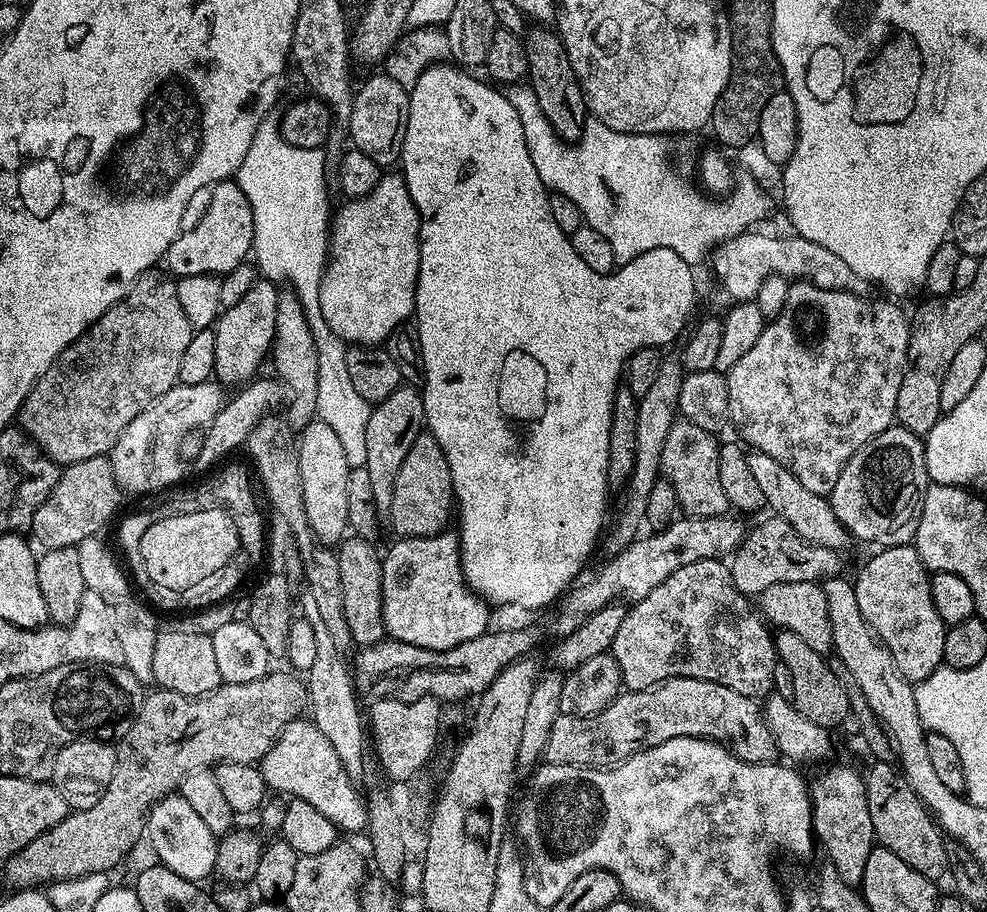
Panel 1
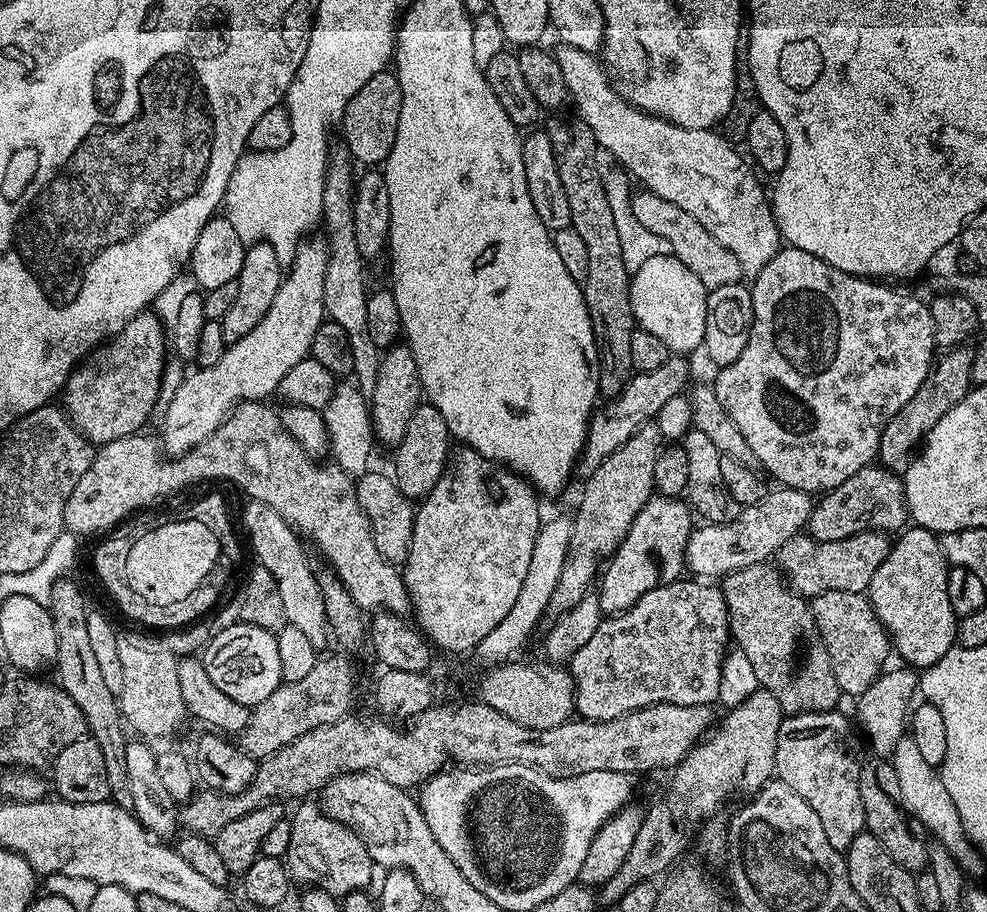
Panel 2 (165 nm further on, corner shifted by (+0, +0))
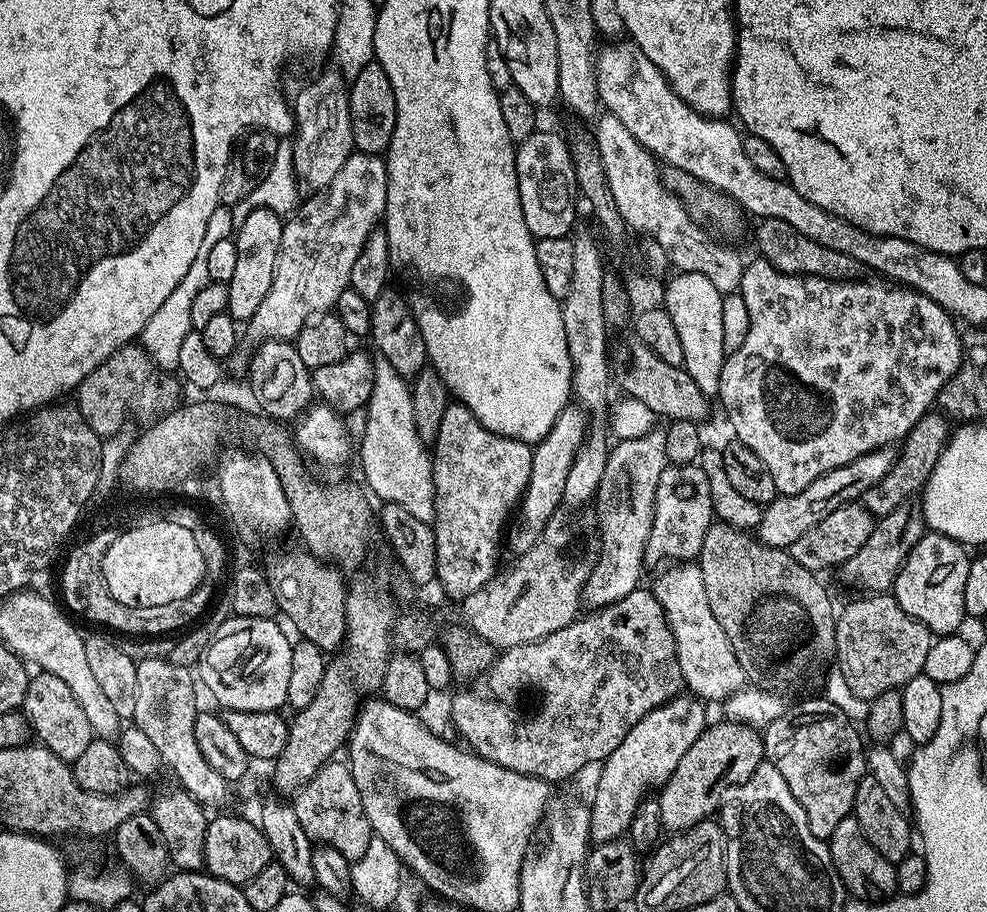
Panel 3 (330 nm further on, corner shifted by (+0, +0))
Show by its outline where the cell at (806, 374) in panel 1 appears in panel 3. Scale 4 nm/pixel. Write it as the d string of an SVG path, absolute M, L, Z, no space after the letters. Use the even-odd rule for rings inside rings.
M759 258L749 259L744 265L742 282L738 289L742 302L746 302L746 310L750 310L750 334L746 334L746 342L738 346L738 350L727 353L722 366L722 378L718 401L724 407L732 428L736 431L735 439L741 444L750 446L766 470L774 477L774 486L782 496L798 494L798 490L806 490L814 478L834 470L838 466L846 466L846 462L854 462L854 458L862 458L862 454L873 452L883 444L896 444L903 441L910 429L928 413L937 403L942 386L960 368L962 359L962 336L956 333L957 321L938 302L914 292L911 288L897 286L892 282L867 284L867 279L859 280L823 280L817 276L791 276L779 272L770 262Z

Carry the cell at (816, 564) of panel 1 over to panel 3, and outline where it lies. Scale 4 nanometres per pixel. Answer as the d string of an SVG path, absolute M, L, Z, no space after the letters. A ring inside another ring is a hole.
M916 502L898 506L898 510L890 510L890 514L879 517L876 529L872 531L870 538L866 538L862 550L858 550L854 558L850 558L842 565L845 582L857 584L858 587L864 588L860 590L868 594L887 593L895 584L898 570L902 570L910 550L918 546L925 531L924 509Z

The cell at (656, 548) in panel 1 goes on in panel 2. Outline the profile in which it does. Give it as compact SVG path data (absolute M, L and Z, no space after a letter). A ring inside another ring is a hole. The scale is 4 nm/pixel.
M780 486L770 490L766 498L762 498L762 502L741 507L734 522L721 524L704 522L693 527L684 551L687 571L696 578L716 578L712 576L723 578L734 570L771 561L782 546L782 542L797 535L807 525L813 507L814 500L809 493L797 488Z

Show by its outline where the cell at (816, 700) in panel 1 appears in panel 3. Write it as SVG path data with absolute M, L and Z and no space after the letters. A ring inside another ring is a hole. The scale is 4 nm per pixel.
M713 522L706 530L706 538L702 538L698 563L710 610L714 610L718 626L726 630L726 638L730 638L730 646L745 677L753 685L788 684L803 674L807 664L820 664L835 657L837 613L834 608L832 612L832 600L820 581L823 579L817 573L806 570L806 566L798 566L791 551L766 546L747 531Z

